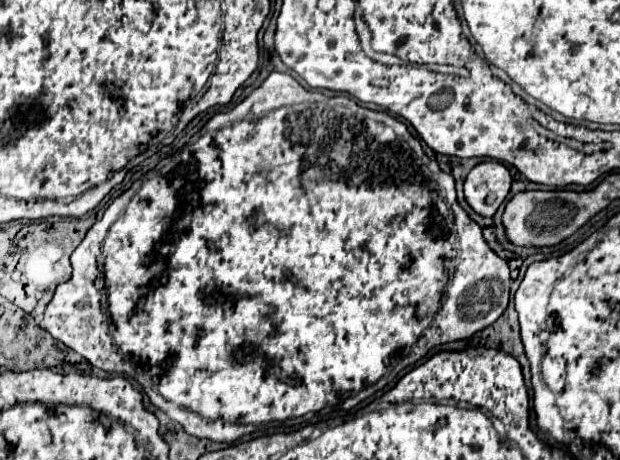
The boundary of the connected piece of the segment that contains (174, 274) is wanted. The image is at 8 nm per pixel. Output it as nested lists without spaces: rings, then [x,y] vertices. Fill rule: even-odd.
[[[271,72],[263,80],[263,84],[255,88],[241,104],[237,104],[231,112],[217,114],[205,126],[217,126],[217,130],[199,130],[193,136],[193,140],[189,140],[189,144],[185,146],[179,164],[169,174],[149,172],[147,177],[135,181],[128,190],[117,197],[117,200],[113,200],[113,204],[105,210],[103,218],[89,228],[87,236],[71,254],[71,266],[73,266],[71,278],[57,286],[53,300],[47,304],[45,316],[39,322],[39,326],[47,330],[55,340],[63,342],[67,348],[87,358],[93,366],[105,372],[111,372],[115,376],[121,376],[127,372],[129,378],[135,378],[147,392],[151,404],[163,410],[171,420],[179,422],[187,434],[197,438],[209,438],[215,442],[235,442],[243,434],[247,434],[253,426],[243,426],[233,422],[259,424],[259,422],[271,422],[271,420],[285,420],[291,416],[303,416],[307,412],[319,412],[325,406],[335,406],[359,392],[356,396],[340,403],[340,408],[348,411],[383,389],[387,382],[394,380],[403,368],[423,358],[427,350],[445,342],[469,338],[475,332],[491,326],[505,312],[509,302],[509,288],[511,288],[509,262],[499,258],[489,248],[489,244],[483,240],[483,232],[479,224],[473,222],[467,216],[467,212],[459,206],[457,196],[453,192],[455,190],[453,176],[437,170],[437,182],[435,182],[427,166],[429,158],[421,148],[421,140],[415,138],[403,122],[395,120],[387,112],[361,108],[357,102],[353,102],[347,96],[329,98],[321,92],[312,93],[305,90],[289,74]]]

